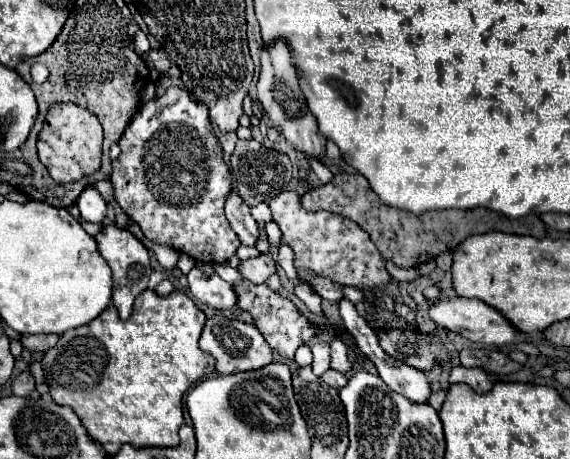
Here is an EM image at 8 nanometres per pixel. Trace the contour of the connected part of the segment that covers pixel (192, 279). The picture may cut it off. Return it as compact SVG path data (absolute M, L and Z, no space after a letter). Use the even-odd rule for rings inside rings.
M192 268L188 274L188 288L200 304L206 304L214 310L238 310L234 286L224 282L218 274L206 276L198 268Z

